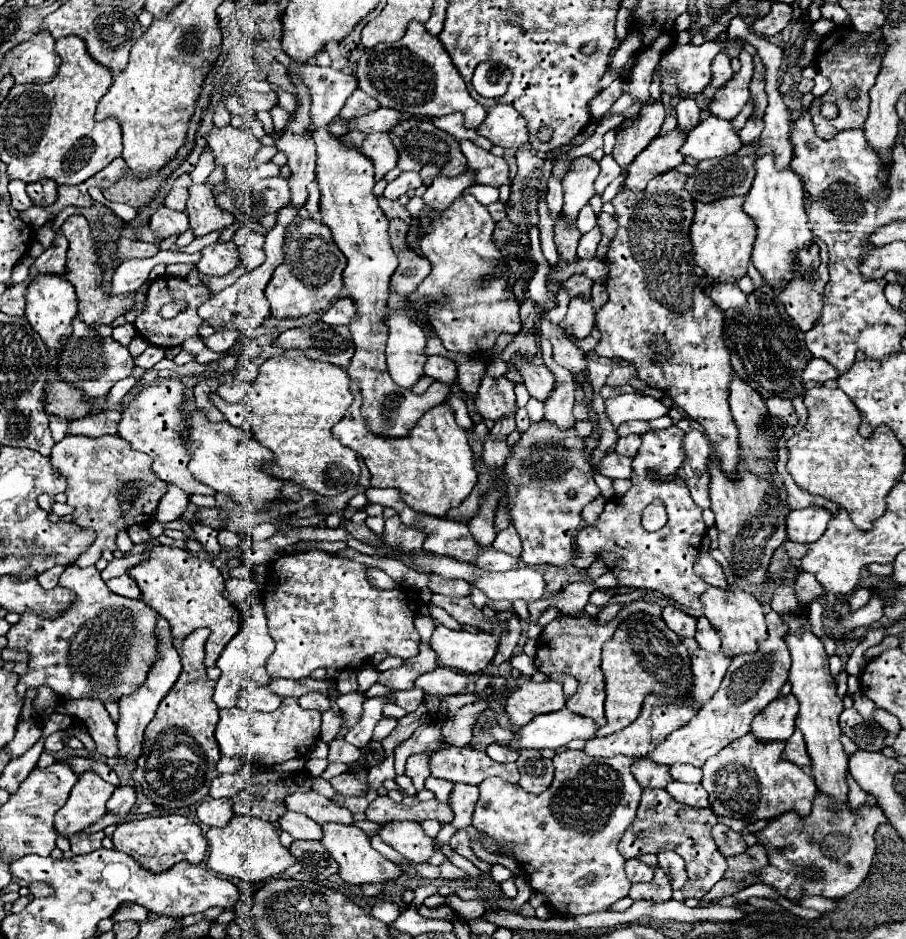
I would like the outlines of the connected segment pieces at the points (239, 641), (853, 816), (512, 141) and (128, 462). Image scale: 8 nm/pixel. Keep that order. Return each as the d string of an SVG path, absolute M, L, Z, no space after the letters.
M249 599L249 605L239 605L245 613L245 625L239 629L239 633L229 641L229 645L225 647L225 651L221 653L217 667L221 669L221 677L217 681L215 687L215 703L219 709L227 709L227 707L235 707L237 705L237 693L249 685L267 685L269 683L269 673L265 671L265 663L269 659L269 655L273 653L273 639L267 631L267 619L265 619L265 611L263 605L257 603L255 599Z
M817 795L813 801L813 811L809 817L801 819L797 813L785 813L785 815L769 821L765 829L757 831L757 843L761 843L767 849L767 857L769 857L769 865L765 869L761 869L761 875L747 875L745 879L741 879L741 883L737 883L735 879L721 879L699 901L699 907L707 907L707 905L711 905L723 897L735 895L737 891L741 891L743 887L749 887L753 883L765 883L765 885L773 887L779 895L783 895L791 903L799 903L807 895L823 895L829 899L843 899L845 895L853 893L865 881L869 867L873 863L873 855L875 855L873 833L885 821L887 819L877 805L873 805L873 807L865 805L859 811L851 811L849 803L845 803L843 809L835 809L833 799L827 799L825 795Z
M493 105L485 121L477 127L477 133L503 149L521 147L529 139L525 119L509 105Z
M67 435L63 441L59 441L53 447L51 453L51 463L53 469L57 469L65 481L67 481L67 505L75 507L75 523L79 527L91 527L97 533L97 539L93 541L93 545L75 561L75 565L79 567L89 567L95 565L101 559L101 551L109 549L115 551L115 539L119 531L129 529L131 525L149 525L151 521L155 521L157 515L157 505L161 501L161 497L167 493L167 483L163 483L161 479L157 479L157 475L153 475L151 471L151 459L145 453L133 451L131 445L117 437L117 435L103 435L103 437L83 437L83 435Z

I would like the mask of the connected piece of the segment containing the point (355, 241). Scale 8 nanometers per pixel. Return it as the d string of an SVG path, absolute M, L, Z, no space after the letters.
M321 127L313 133L317 145L317 183L321 187L321 223L331 227L333 241L347 257L347 267L343 271L345 289L351 301L357 307L357 317L347 325L355 343L355 355L347 367L347 373L353 381L359 381L359 391L363 397L361 415L375 435L385 439L399 439L411 433L413 425L421 415L439 403L445 401L447 387L445 383L435 381L427 393L417 395L409 389L397 387L385 367L385 339L387 327L385 319L389 315L389 279L395 273L399 261L389 241L389 221L381 211L377 197L373 195L373 163L361 155L357 149L349 149L339 143L337 137L327 133L327 127Z

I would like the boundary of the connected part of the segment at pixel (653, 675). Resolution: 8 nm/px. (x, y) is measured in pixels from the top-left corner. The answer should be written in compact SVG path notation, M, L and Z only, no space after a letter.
M647 613L631 615L625 623L621 623L617 627L613 639L607 641L605 647L603 647L601 669L605 673L605 691L607 691L605 717L607 717L607 723L605 726L598 728L595 735L597 737L608 736L621 731L629 723L633 723L639 717L639 711L641 711L647 695L657 695L663 703L681 703L683 699L687 699L689 697L689 687L693 685L689 663L691 663L689 651L685 649L681 639L665 625L663 619L651 617Z

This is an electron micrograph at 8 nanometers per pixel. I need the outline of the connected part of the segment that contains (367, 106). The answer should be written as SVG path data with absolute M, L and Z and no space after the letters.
M353 91L353 95L349 95L347 103L343 105L341 109L341 119L355 119L355 117L361 117L361 115L367 115L371 111L377 111L379 109L379 103L375 99L371 99L369 95L365 95L363 91Z

